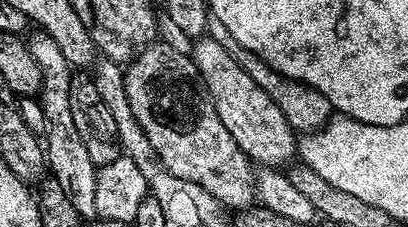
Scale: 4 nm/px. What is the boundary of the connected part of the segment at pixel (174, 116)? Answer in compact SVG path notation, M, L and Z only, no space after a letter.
M163 44L149 46L127 67L124 87L138 124L174 176L216 191L221 204L232 202L234 210L257 201L253 163L238 148L226 124L218 120L212 99L198 81L195 63L187 55L169 50Z

